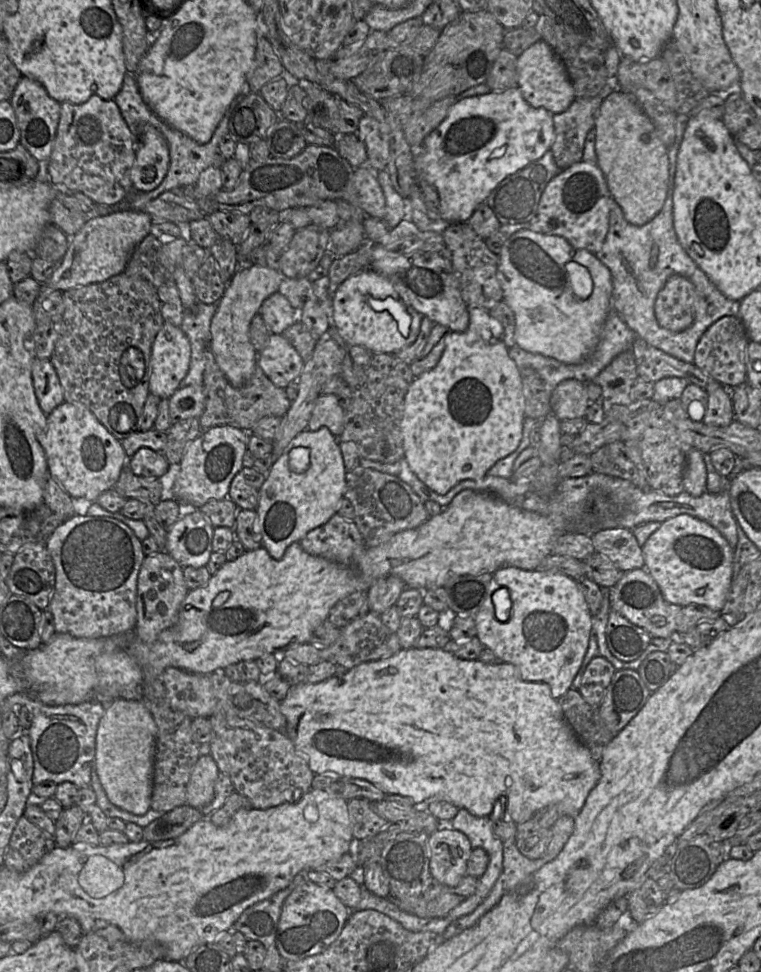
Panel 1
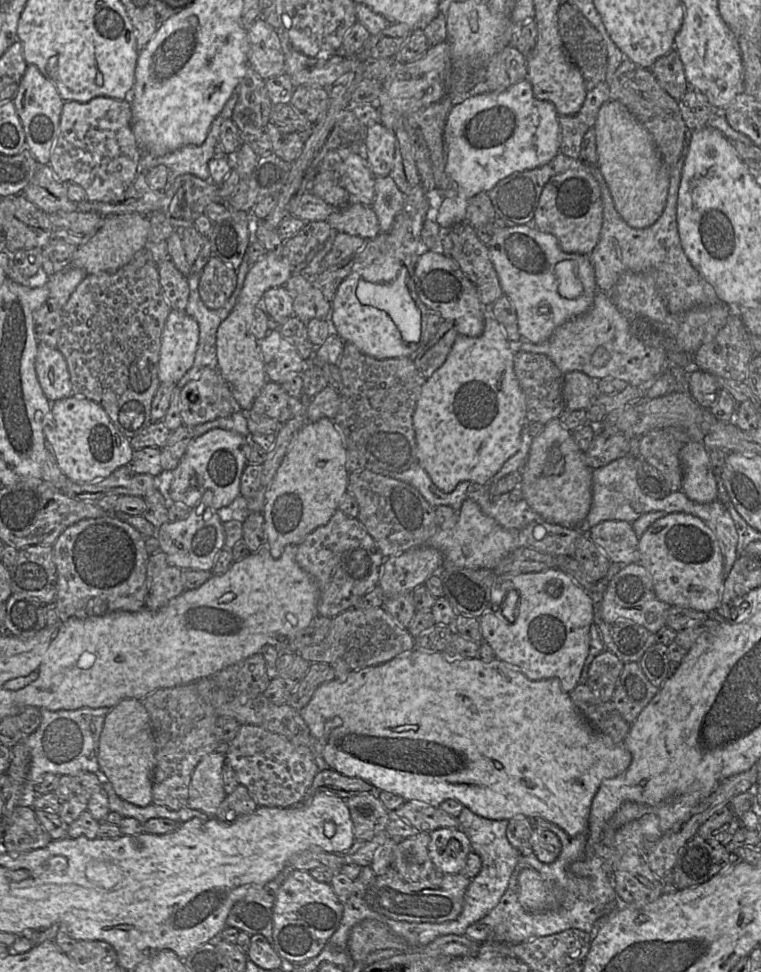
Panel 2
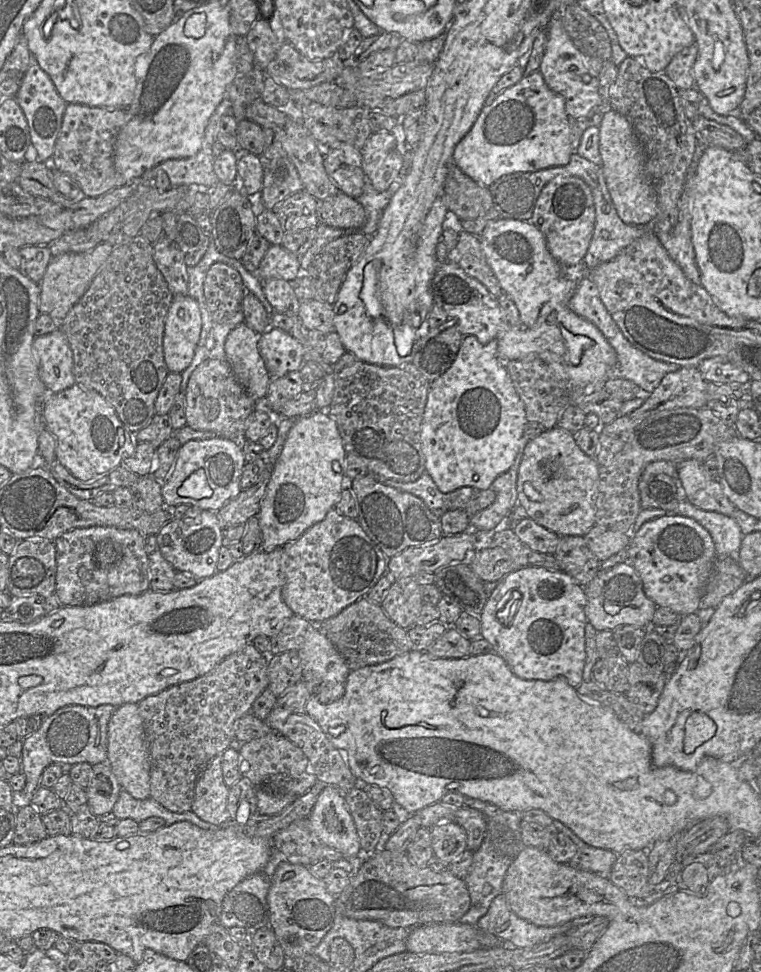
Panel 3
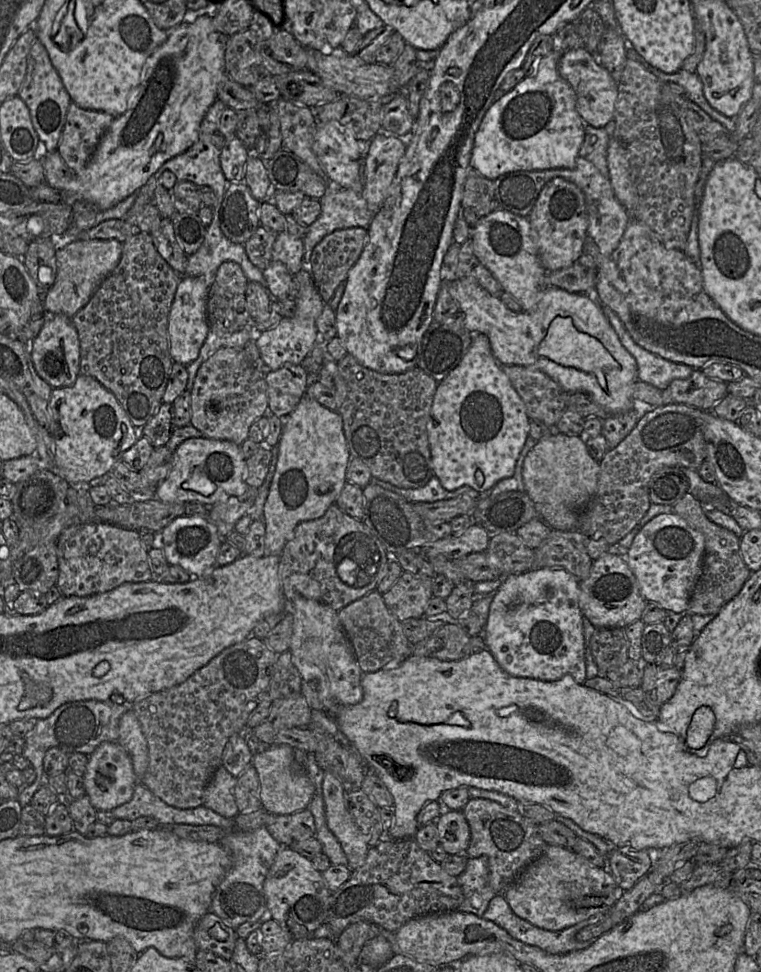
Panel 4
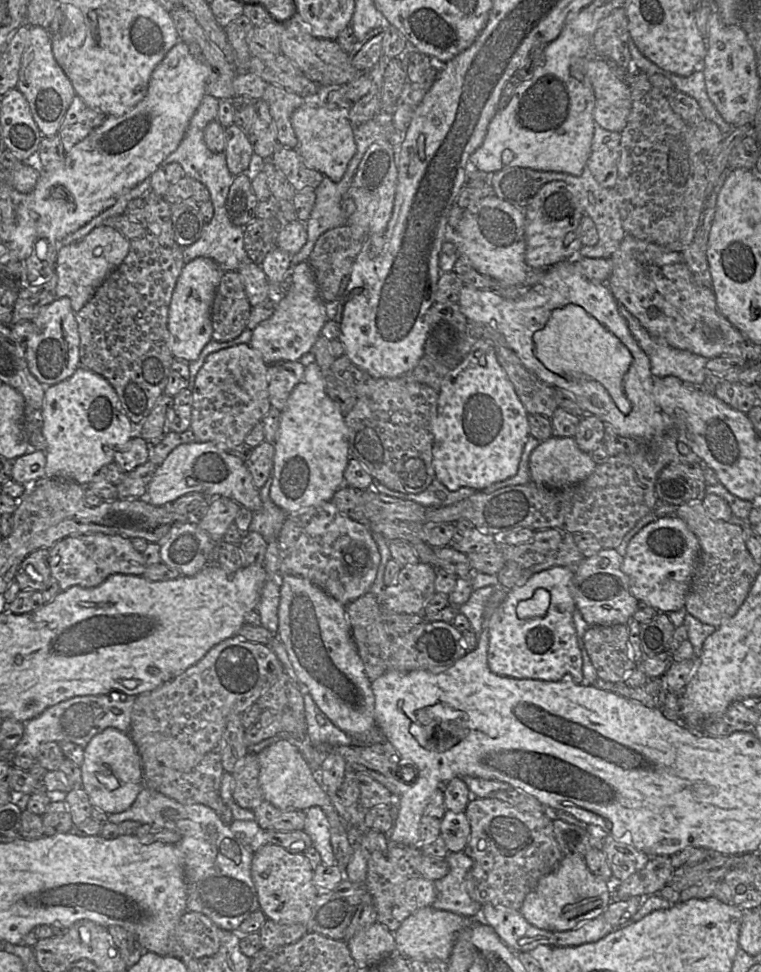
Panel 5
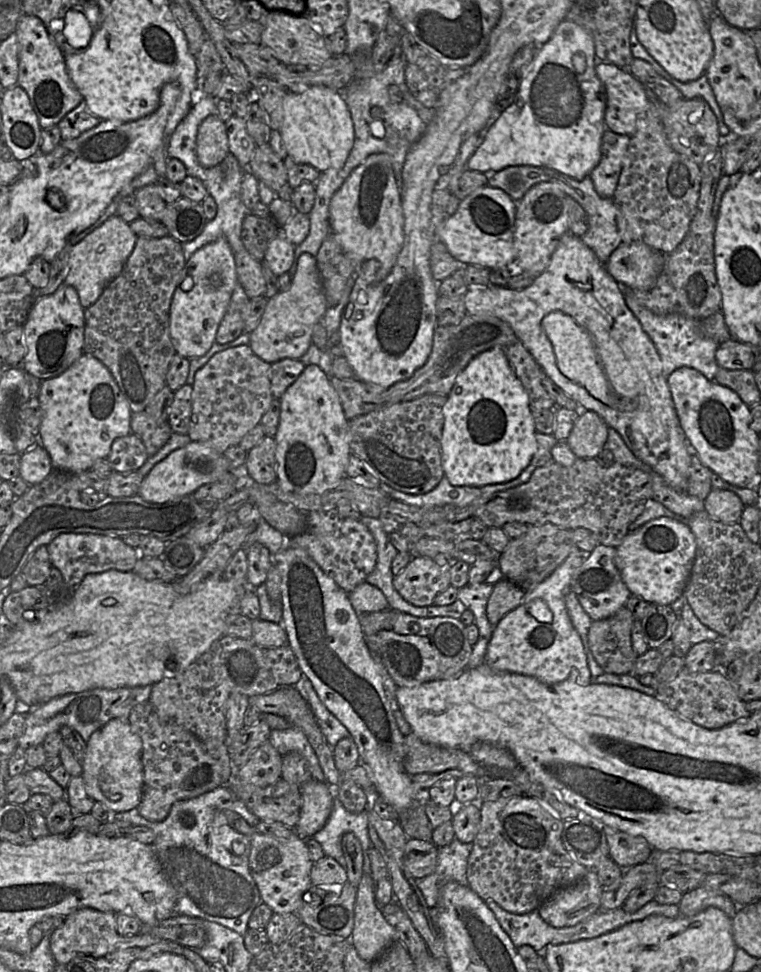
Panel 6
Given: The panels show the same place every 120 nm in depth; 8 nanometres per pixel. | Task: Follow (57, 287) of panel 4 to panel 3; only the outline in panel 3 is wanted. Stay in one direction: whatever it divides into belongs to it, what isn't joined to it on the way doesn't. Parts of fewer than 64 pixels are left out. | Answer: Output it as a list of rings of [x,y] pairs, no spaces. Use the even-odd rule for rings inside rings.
[[[100,243],[93,250],[83,253],[64,253],[52,256],[44,277],[39,283],[40,296],[38,308],[40,313],[48,314],[58,323],[69,310],[80,300],[89,288],[93,278],[109,258],[114,246]]]

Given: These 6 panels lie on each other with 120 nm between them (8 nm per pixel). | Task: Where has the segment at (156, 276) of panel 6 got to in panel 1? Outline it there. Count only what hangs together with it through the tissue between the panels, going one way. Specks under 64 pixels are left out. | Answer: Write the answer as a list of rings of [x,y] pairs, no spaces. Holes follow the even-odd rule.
[[[121,273],[103,282],[65,291],[63,303],[59,334],[49,359],[63,388],[64,401],[85,405],[115,438],[122,441],[140,431],[140,416],[150,394],[152,345],[165,323],[158,288],[146,279]]]

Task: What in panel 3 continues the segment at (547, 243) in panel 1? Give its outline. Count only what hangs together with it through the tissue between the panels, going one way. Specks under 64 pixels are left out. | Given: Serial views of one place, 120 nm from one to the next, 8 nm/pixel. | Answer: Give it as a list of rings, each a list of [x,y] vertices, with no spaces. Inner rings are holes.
[[[505,218],[491,220],[487,222],[479,240],[502,292],[517,306],[522,326],[533,326],[541,306],[548,301],[568,305],[578,283],[567,275],[567,268],[572,265],[563,265],[553,258],[544,235],[533,224]]]

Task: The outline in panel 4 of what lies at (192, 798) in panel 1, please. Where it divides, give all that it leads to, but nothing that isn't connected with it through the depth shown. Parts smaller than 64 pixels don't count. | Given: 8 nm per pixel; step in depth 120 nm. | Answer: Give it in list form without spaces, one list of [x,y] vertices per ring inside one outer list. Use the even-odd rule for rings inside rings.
[[[220,765],[204,790],[203,806],[222,817],[234,819],[239,812],[234,796],[236,781],[237,778]]]

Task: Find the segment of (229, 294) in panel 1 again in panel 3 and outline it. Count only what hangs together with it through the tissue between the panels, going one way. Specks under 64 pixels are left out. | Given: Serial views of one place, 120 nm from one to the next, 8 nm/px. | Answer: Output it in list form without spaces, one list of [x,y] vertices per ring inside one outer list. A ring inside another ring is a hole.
[[[271,245],[259,265],[258,277],[262,281],[284,279],[291,282],[302,273],[300,258],[282,245]],[[245,322],[235,327],[225,341],[226,359],[238,381],[255,401],[262,401],[271,382],[259,350],[260,335]]]

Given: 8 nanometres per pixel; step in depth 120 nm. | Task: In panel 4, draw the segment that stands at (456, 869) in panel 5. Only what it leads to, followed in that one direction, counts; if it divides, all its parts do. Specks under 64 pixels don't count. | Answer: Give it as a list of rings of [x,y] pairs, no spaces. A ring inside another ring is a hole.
[[[486,856],[468,858],[465,870],[457,876],[464,900],[458,911],[482,917],[490,901],[497,895],[489,884],[489,865]]]

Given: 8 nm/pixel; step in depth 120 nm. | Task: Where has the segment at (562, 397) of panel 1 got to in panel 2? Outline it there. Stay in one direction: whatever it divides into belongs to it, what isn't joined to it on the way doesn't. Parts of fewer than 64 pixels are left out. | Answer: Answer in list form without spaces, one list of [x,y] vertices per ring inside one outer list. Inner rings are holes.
[[[572,371],[563,376],[563,398],[565,409],[586,410],[598,395],[597,380],[583,372]]]

